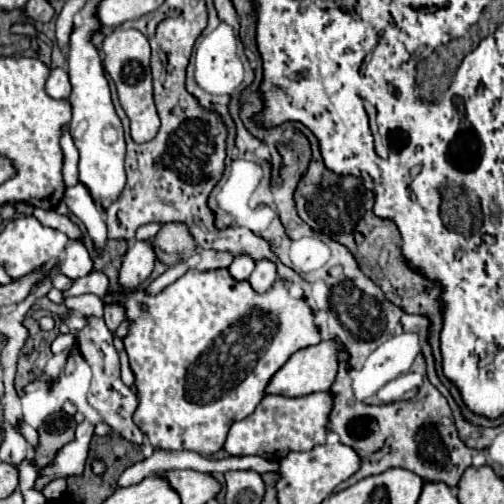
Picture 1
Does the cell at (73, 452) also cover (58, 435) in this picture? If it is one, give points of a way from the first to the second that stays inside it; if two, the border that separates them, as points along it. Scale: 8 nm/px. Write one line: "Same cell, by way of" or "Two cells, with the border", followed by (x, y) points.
Two cells, with the border (41, 470), (44, 467), (50, 466), (56, 460), (57, 454), (61, 451), (61, 448), (65, 447), (65, 444), (75, 440), (78, 423)

